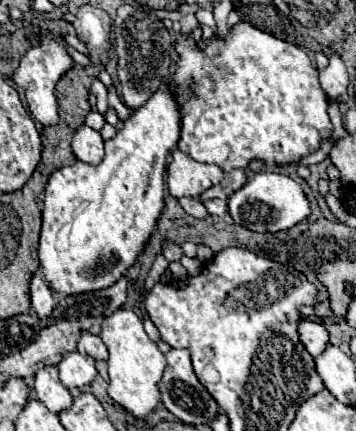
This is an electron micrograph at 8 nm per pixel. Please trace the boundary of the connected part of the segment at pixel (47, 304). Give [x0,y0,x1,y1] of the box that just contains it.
[31,275,55,317]

